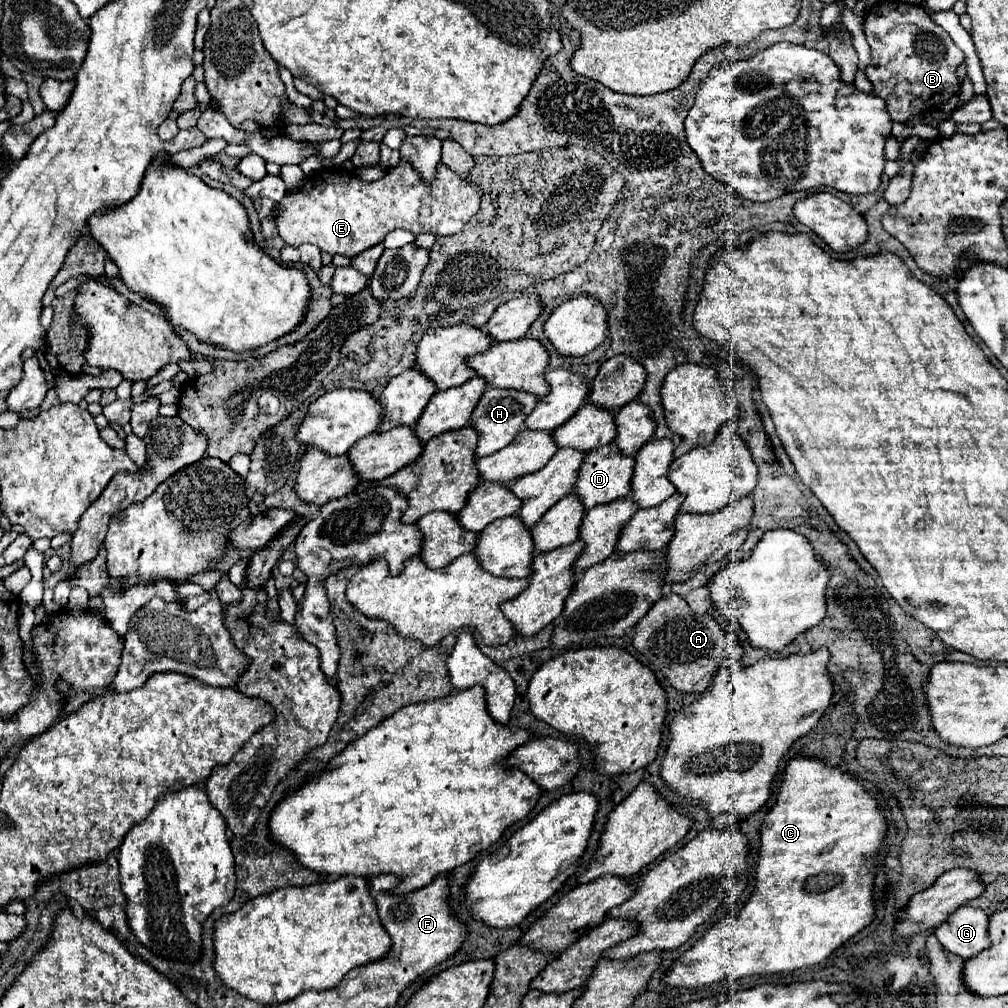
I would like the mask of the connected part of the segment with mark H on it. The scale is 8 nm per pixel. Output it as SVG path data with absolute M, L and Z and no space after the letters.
M489 388L485 390L485 394L481 396L481 400L477 402L473 414L471 414L471 426L477 432L477 448L475 448L475 456L483 458L489 456L493 452L497 452L499 448L505 448L515 434L523 428L523 420L527 418L527 414L535 408L535 404L539 402L537 396L527 394L527 392L517 392L517 390L499 390L499 388Z

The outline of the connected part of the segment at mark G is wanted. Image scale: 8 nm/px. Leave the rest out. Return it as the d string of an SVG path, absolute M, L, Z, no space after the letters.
M963 904L933 934L949 952L971 958L989 946L987 922L989 918L981 908Z

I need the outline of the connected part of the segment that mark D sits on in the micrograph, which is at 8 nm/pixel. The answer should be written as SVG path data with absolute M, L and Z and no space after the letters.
M607 444L603 448L589 452L583 458L581 468L577 472L577 482L575 482L573 492L587 510L593 506L599 506L599 504L609 504L609 502L625 498L631 492L631 486L629 486L631 474L633 474L633 458L621 456L615 444Z

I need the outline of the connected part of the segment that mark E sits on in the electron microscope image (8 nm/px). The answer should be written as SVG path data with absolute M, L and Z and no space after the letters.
M401 162L393 170L387 170L385 178L377 182L365 182L355 172L347 172L343 168L325 168L317 176L309 176L307 182L295 190L287 192L287 196L275 204L275 224L279 236L285 240L285 244L315 244L321 252L329 252L331 256L357 256L371 248L373 244L383 242L385 234L403 228L413 234L419 232L431 232L435 236L451 236L463 230L463 226L471 220L471 216L479 210L479 198L481 192L473 184L461 180L451 168L445 164L439 166L437 178L433 184L423 184L419 174L411 168L409 162Z

